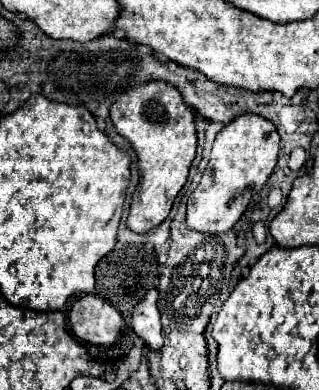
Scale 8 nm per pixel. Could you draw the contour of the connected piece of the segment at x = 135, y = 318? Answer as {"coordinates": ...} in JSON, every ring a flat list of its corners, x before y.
{"coordinates":[[150,289,132,313,132,329,150,349,160,349,164,343,156,301,158,301,158,289]]}

